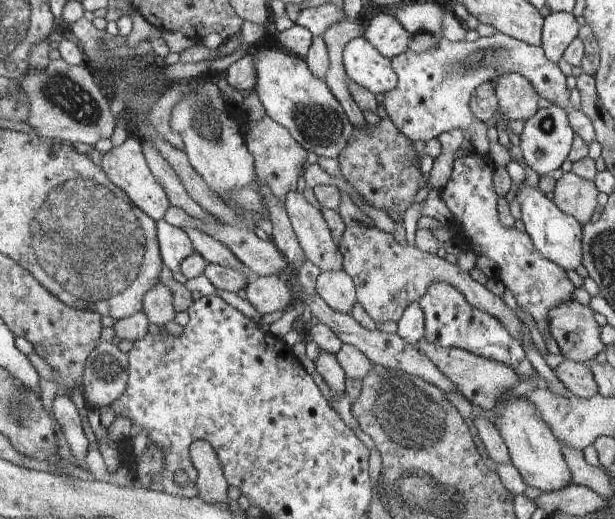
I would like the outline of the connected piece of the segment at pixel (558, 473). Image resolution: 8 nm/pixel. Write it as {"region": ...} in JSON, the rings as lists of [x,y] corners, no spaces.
{"region":[[[507,391],[488,414],[507,445],[513,466],[517,468],[527,486],[536,487],[542,492],[567,489],[571,483],[571,471],[567,469],[566,459],[563,459],[562,445],[551,431],[549,422],[543,417],[543,413],[539,413],[539,409],[527,399],[529,399],[527,395],[517,397],[513,395],[513,391]]]}

